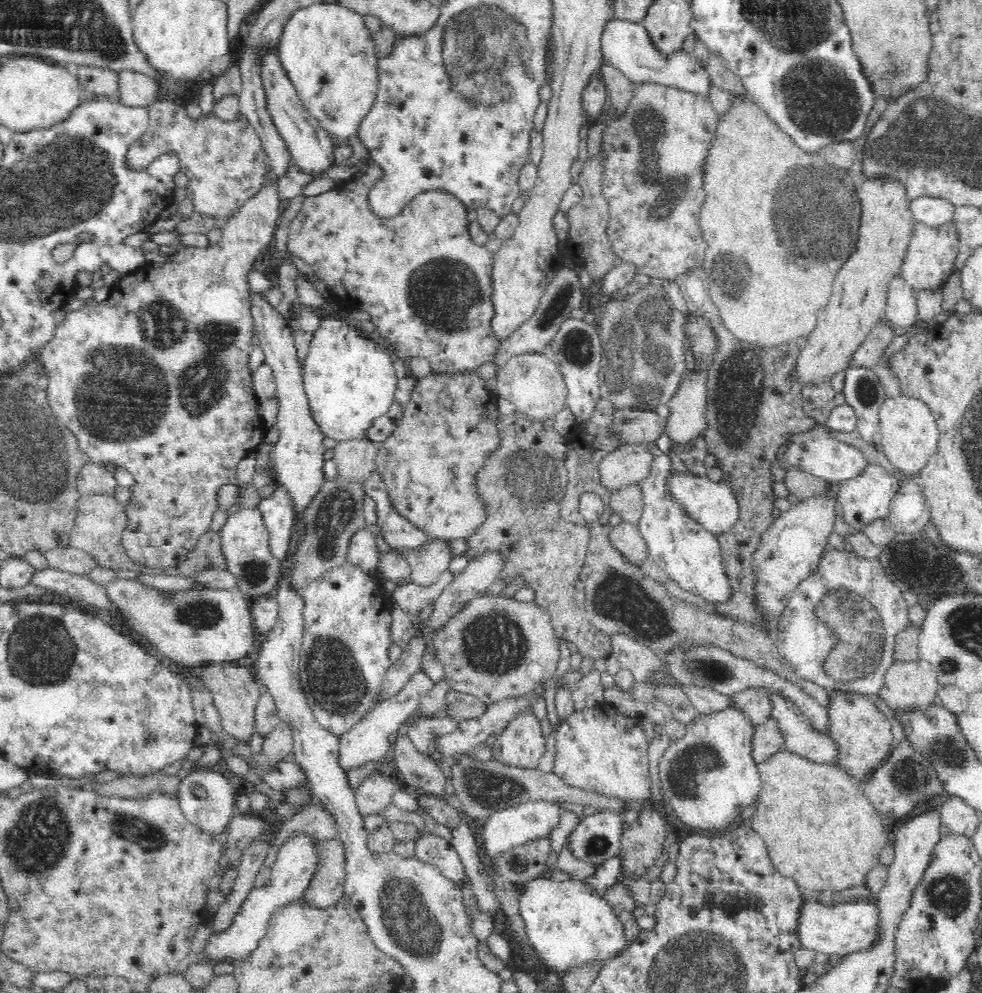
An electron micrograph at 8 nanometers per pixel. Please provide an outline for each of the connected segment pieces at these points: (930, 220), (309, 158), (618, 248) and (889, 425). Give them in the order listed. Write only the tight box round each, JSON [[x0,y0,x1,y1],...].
[[909,196,955,228],[255,44,334,171],[600,81,720,283],[877,394,939,473]]

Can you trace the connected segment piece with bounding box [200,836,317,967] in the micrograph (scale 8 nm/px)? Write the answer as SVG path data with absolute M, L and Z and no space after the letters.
M298 836L290 842L286 842L277 852L277 859L270 868L269 877L261 887L250 887L245 894L243 901L239 904L236 914L231 918L230 926L222 928L222 930L214 930L208 934L208 938L202 944L200 950L200 963L206 966L220 966L220 964L228 964L228 966L236 967L238 964L246 963L252 959L255 950L260 947L261 941L266 937L269 928L269 920L272 918L273 912L281 906L288 904L290 901L296 901L304 892L305 886L308 884L308 879L315 871L315 852L313 851L314 839Z

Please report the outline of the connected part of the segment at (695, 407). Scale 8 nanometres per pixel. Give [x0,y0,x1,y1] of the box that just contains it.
[666,371,706,442]

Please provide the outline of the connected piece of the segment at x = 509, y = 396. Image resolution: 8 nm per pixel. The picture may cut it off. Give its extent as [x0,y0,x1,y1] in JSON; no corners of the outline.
[496,353,568,423]

